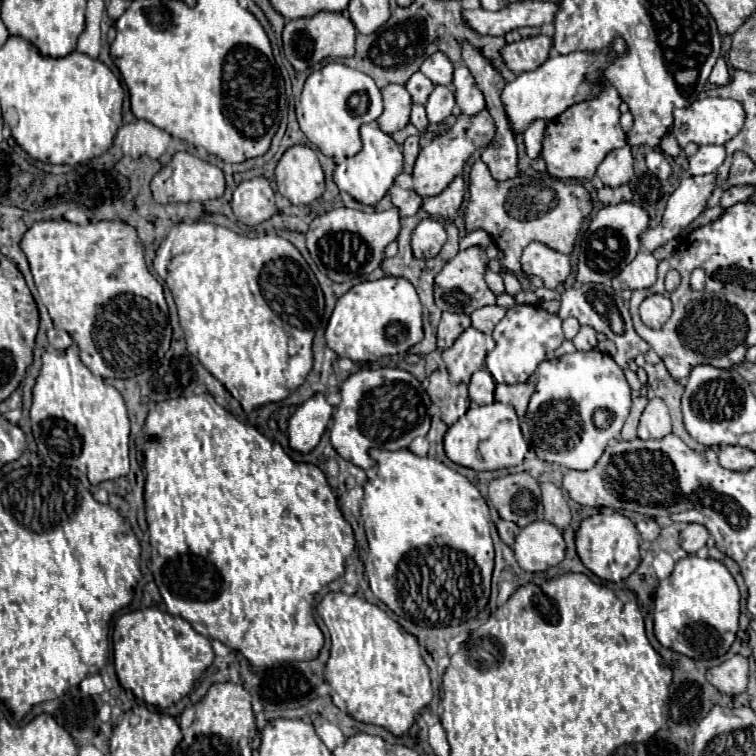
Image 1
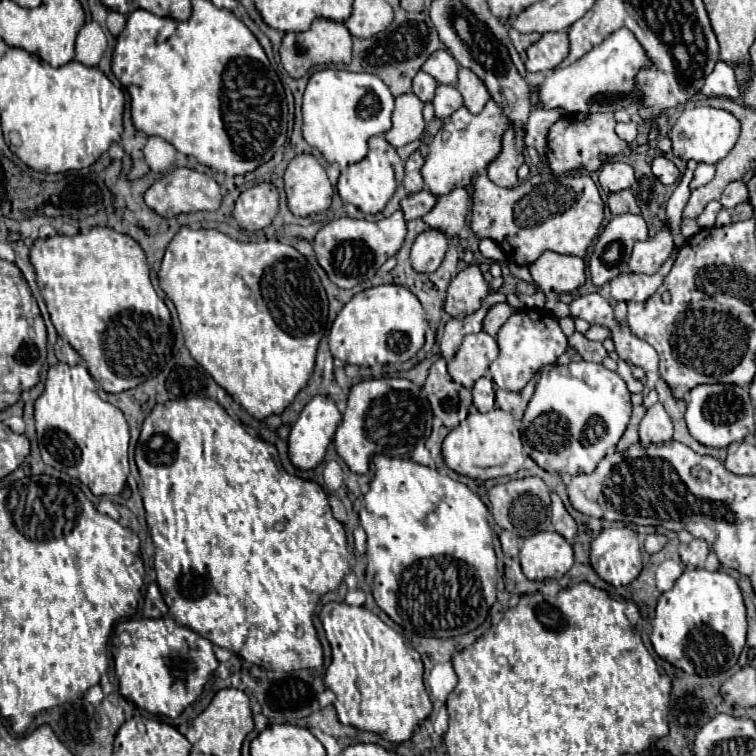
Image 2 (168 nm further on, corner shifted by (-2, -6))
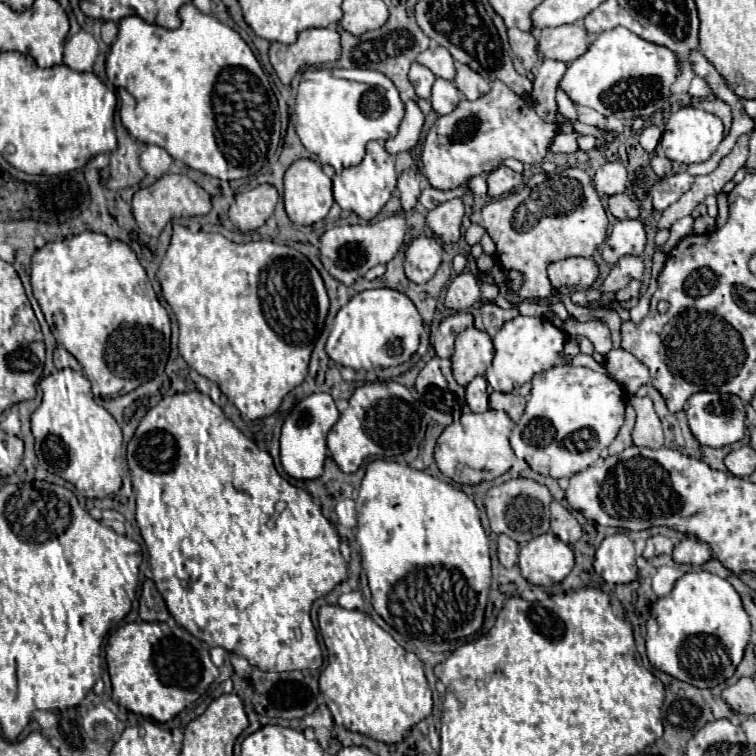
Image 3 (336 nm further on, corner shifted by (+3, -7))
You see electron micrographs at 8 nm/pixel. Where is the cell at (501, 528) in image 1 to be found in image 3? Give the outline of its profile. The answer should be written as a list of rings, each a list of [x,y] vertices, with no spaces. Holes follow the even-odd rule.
[[[501,534],[497,539],[497,555],[501,565],[511,569],[517,564],[517,555],[519,555],[519,545],[505,534]]]

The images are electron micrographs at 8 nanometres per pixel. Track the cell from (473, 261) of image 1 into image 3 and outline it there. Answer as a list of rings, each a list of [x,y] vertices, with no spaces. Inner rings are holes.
[[[459,273],[447,287],[445,307],[455,311],[467,311],[481,301],[481,291],[473,273]]]

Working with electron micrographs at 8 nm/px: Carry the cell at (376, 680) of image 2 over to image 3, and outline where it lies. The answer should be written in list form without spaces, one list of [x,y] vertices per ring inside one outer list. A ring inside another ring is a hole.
[[[323,605],[319,609],[319,629],[327,645],[329,659],[327,667],[319,677],[320,695],[329,708],[335,724],[349,731],[359,731],[375,741],[399,743],[413,725],[431,715],[431,689],[423,673],[423,663],[415,653],[405,651],[369,615],[361,611],[343,609],[339,605]]]

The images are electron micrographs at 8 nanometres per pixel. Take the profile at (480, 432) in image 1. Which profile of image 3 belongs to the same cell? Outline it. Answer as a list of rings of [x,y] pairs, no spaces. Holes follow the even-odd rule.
[[[489,409],[485,413],[463,413],[461,419],[447,425],[437,439],[435,461],[439,471],[461,485],[477,485],[501,477],[515,461],[515,453],[509,445],[511,429],[513,421],[505,411]]]

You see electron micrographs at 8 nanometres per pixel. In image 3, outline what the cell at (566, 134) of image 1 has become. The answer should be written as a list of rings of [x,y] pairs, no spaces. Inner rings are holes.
[[[559,133],[551,145],[553,153],[575,153],[577,151],[577,133]]]

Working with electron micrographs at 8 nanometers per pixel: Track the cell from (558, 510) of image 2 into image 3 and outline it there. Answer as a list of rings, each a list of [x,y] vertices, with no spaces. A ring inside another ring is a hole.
[[[557,501],[551,503],[551,531],[569,545],[575,545],[581,539],[581,533],[583,533],[581,525],[571,515],[571,511],[565,509]]]

